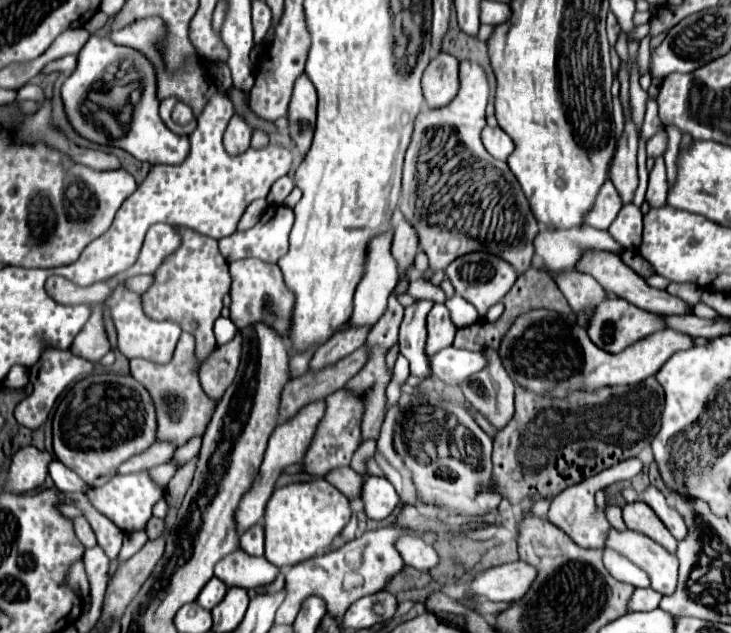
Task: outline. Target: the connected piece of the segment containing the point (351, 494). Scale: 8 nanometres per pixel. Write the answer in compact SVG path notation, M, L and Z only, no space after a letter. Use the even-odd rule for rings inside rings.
M338 467L328 471L328 475L324 477L328 483L332 483L338 491L344 491L344 495L348 499L358 499L360 497L360 487L364 483L364 479L352 471L350 467Z

